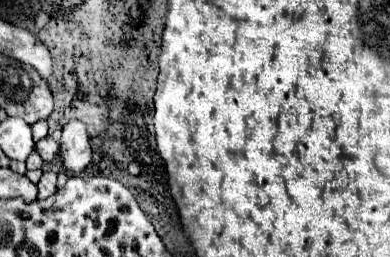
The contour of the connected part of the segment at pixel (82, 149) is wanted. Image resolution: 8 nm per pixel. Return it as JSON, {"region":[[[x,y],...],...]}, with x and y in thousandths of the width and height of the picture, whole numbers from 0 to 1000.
{"region":[[[182,463],[167,494],[162,494],[162,533],[156,533],[156,619],[162,642],[187,665],[203,673],[213,665],[228,626],[233,626],[233,564],[228,564],[228,510],[218,494],[213,471],[203,463]]]}

